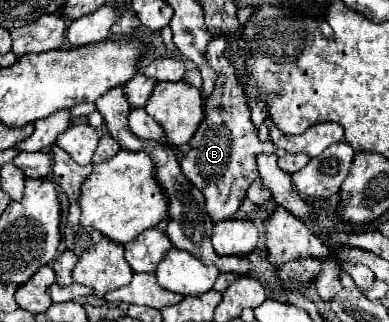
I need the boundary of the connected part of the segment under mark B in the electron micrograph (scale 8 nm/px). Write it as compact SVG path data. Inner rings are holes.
M215 35L207 45L207 61L217 71L219 79L215 93L205 97L205 123L201 123L197 135L193 135L189 141L191 151L181 159L181 171L205 195L205 207L213 223L229 219L239 209L251 181L259 177L255 155L275 151L275 145L261 143L257 139L257 129L251 121L251 109L245 99L245 91L237 81L235 67L229 63L229 59L225 59L227 49L231 49L229 35ZM219 105L223 105L225 111L219 111Z

